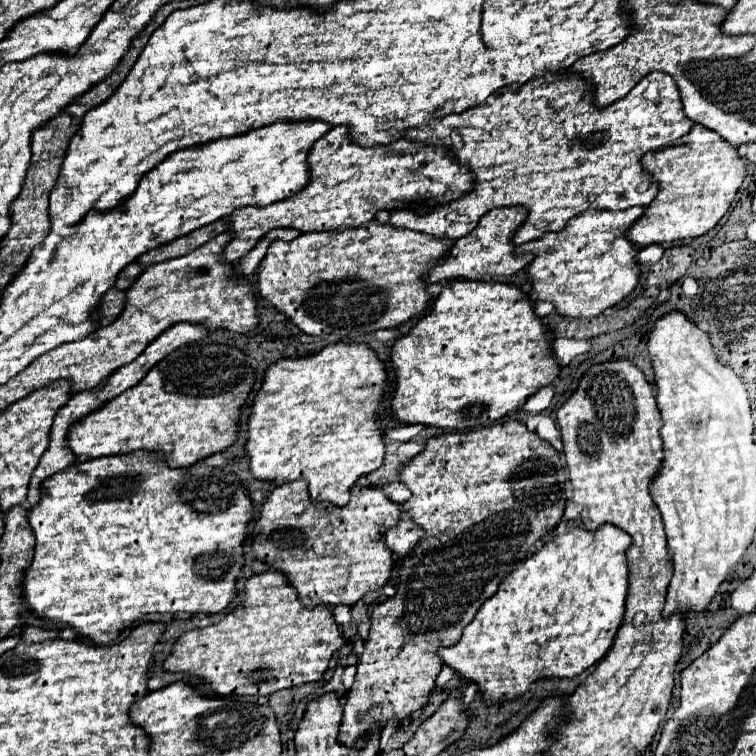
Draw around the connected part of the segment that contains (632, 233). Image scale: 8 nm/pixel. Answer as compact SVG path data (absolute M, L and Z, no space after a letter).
M694 124L690 134L682 136L678 144L648 152L642 158L642 166L660 182L660 192L654 202L646 208L644 216L626 230L628 240L642 248L682 238L696 238L712 230L728 212L748 170L746 160L738 156L736 148L702 124Z

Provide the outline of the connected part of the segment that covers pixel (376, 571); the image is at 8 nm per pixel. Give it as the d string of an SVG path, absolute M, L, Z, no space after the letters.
M296 480L272 490L262 506L262 518L258 522L264 522L264 532L252 536L252 552L272 570L282 570L288 576L288 582L298 590L300 598L306 600L304 606L307 608L313 604L352 606L368 592L384 586L390 580L394 568L394 552L386 546L382 532L386 532L392 522L394 526L398 524L400 506L378 488L368 486L357 489L364 489L363 494L351 500L350 493L350 504L346 506L334 506L330 502L314 504L310 502L306 482Z

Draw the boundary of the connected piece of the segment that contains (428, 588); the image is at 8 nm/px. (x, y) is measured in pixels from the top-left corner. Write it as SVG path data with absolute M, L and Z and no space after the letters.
M508 420L474 432L430 438L424 452L404 466L400 482L412 490L412 498L406 504L410 506L408 514L414 522L424 528L428 536L448 534L452 542L428 550L426 544L418 544L406 558L396 558L394 574L398 580L398 594L372 610L370 636L358 662L354 686L344 704L338 740L350 748L366 744L366 734L374 728L370 724L380 724L378 728L384 728L388 720L400 724L428 702L436 674L440 672L438 668L442 666L440 660L428 660L428 654L436 654L440 646L454 646L460 640L464 626L474 620L478 608L494 596L500 582L506 578L506 566L522 562L522 552L526 554L546 530L560 522L566 506L564 484L568 482L568 470L564 470L562 460L550 442L532 434L522 422Z

